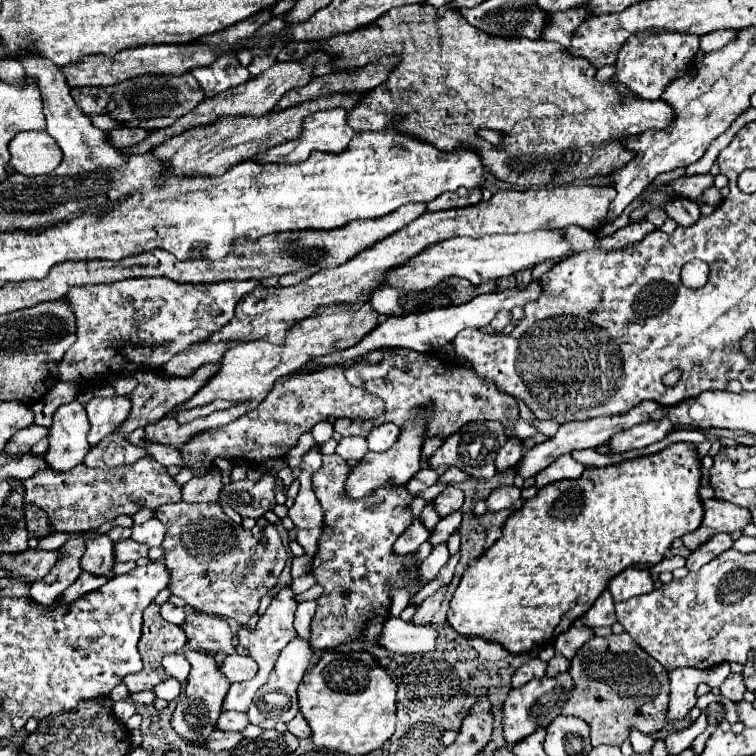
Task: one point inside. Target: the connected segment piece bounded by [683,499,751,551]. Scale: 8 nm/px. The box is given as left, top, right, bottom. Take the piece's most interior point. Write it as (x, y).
(719, 516)

